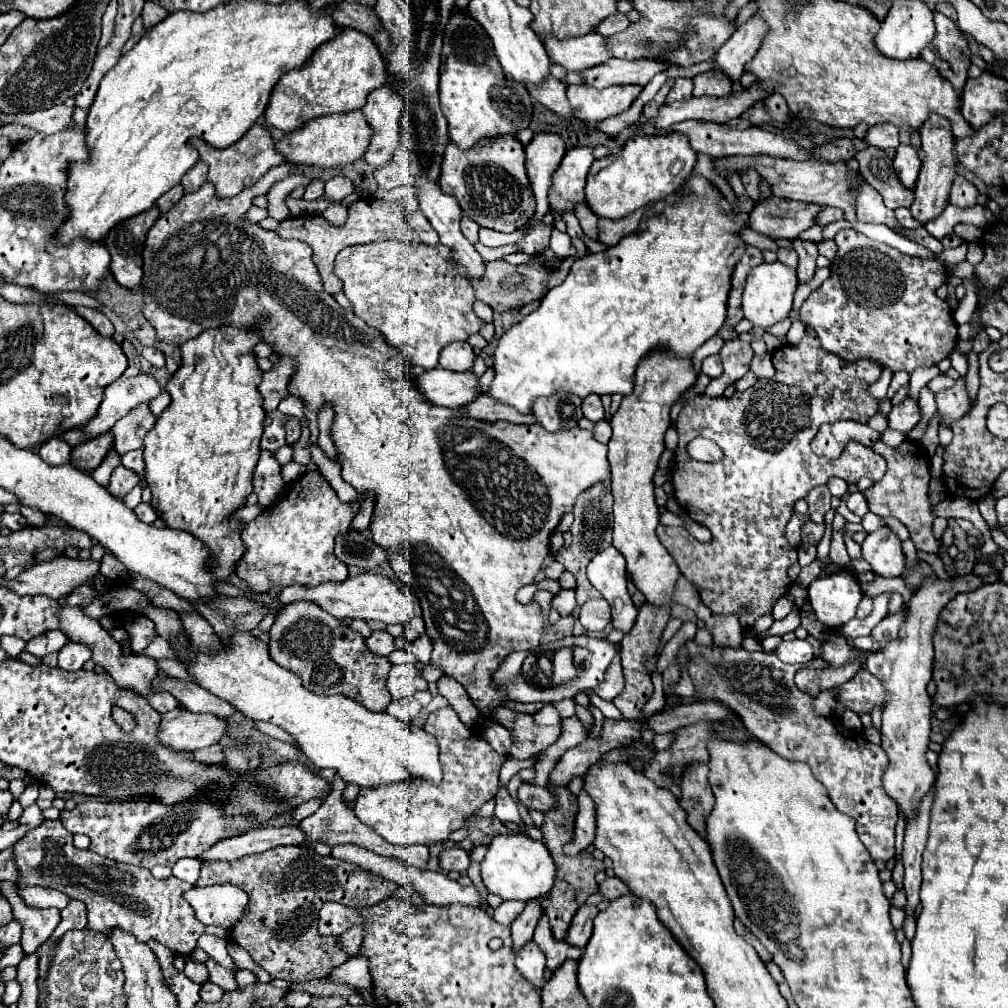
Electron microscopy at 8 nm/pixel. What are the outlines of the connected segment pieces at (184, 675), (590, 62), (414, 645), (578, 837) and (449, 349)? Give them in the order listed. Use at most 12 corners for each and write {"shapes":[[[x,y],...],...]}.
{"shapes":[[[158,659],[156,665],[170,677],[194,681],[176,659]],[[606,37],[542,41],[550,61],[584,71],[610,59]],[[420,635],[406,645],[418,661],[428,663],[432,641],[428,635]],[[578,795],[574,839],[564,851],[574,857],[594,841],[594,803]],[[450,343],[438,365],[448,371],[470,371],[474,351],[470,343]]]}

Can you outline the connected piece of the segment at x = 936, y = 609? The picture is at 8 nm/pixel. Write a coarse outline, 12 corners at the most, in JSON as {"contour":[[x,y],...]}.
{"contour":[[924,577],[906,621],[866,659],[888,693],[880,727],[886,795],[906,821],[934,785],[926,763],[944,605],[982,581]]}

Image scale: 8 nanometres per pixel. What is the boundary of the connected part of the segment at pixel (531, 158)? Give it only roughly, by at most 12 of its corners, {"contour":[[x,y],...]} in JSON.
{"contour":[[538,133],[526,149],[534,181],[536,221],[548,213],[552,173],[566,153],[554,133]]}

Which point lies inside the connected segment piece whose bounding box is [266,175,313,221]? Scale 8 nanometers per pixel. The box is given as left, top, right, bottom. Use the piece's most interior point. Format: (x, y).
(276, 196)

